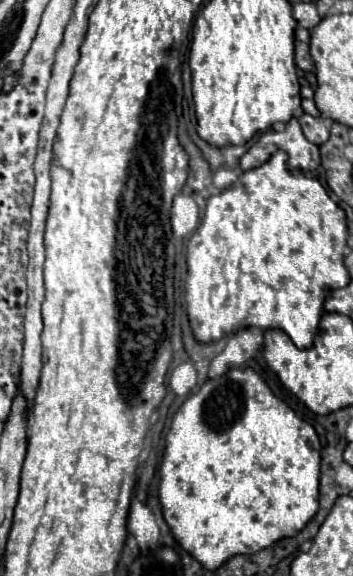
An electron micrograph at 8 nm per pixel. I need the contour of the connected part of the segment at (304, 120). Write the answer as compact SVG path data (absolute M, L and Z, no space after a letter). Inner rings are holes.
M303 114L299 118L299 124L303 128L303 134L309 142L315 142L317 146L321 146L323 142L327 142L329 138L329 126L331 122L327 118L315 118L315 116L309 116L309 114Z

